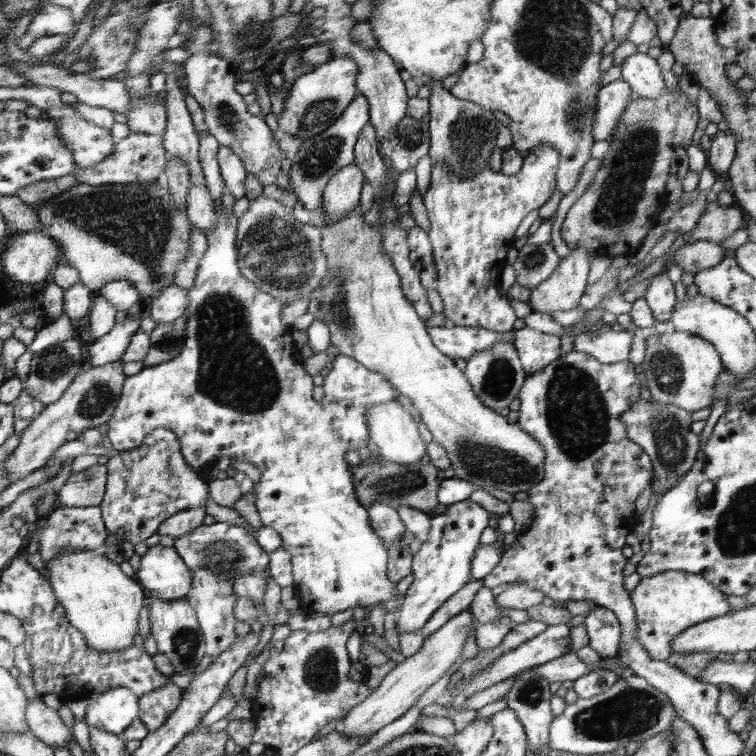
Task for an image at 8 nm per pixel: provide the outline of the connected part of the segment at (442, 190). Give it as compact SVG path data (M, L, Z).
M548 143L538 145L528 156L523 157L523 165L518 173L506 175L502 171L495 172L490 165L484 165L482 171L474 175L461 178L456 171L440 159L431 168L430 185L428 191L422 196L426 212L430 220L430 229L427 236L430 239L433 262L437 280L435 290L440 294L444 303L442 316L446 317L452 325L460 327L484 328L494 332L511 332L516 314L510 306L510 300L500 296L500 272L504 268L506 252L517 246L514 243L514 232L524 216L552 196L556 190L558 166L561 154Z

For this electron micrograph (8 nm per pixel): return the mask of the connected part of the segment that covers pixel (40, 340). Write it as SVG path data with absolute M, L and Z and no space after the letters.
M62 314L54 323L38 331L32 343L27 346L27 350L35 353L59 342L79 338L80 333L77 328L77 322L72 322L66 314Z

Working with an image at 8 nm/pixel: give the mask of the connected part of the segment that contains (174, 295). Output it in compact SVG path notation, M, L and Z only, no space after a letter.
M166 286L154 297L147 314L156 323L170 323L181 318L187 312L188 296L187 290L180 286Z

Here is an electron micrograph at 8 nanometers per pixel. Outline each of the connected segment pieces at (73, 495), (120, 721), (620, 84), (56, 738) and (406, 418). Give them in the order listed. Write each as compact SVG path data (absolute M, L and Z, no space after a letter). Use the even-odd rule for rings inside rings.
M100 463L71 474L57 493L56 506L98 506L103 501L107 468Z
M118 687L89 697L85 723L110 734L123 736L140 718L140 698L133 690Z
M621 78L602 86L602 90L598 92L597 116L593 130L597 140L610 138L614 127L620 121L620 115L632 101L630 93L629 85Z
M42 695L30 700L27 706L26 722L29 731L53 749L55 747L68 749L68 741L74 738L71 730L62 723L56 710L47 706L41 697Z
M396 399L368 408L366 417L369 418L370 440L378 446L378 456L384 460L402 466L413 465L428 453L428 445L418 431L418 419Z

